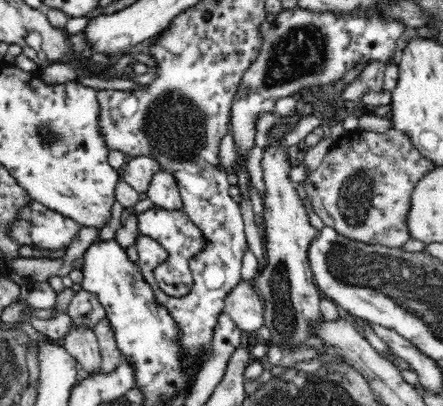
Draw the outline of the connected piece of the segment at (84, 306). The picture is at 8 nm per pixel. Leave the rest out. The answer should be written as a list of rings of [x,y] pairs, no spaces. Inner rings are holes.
[[[84,289],[74,293],[66,311],[75,324],[90,328],[96,326],[106,316],[106,309],[97,296]]]

